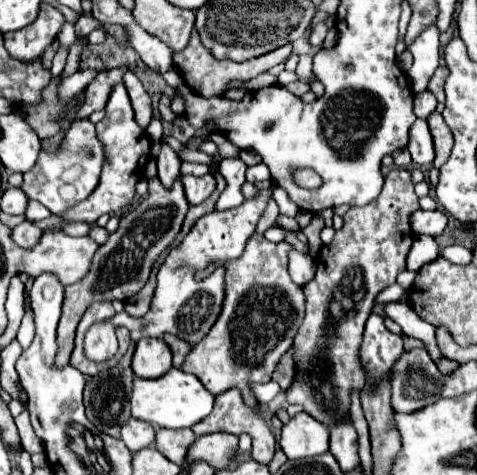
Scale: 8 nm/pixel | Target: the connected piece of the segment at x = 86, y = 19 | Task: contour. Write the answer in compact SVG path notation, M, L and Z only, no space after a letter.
M82 14L82 18L76 22L76 36L78 38L84 38L84 36L88 36L94 28L98 28L100 26L100 22L96 22L90 14Z

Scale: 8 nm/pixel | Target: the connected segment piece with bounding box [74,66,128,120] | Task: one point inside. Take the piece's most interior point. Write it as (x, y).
(97, 93)

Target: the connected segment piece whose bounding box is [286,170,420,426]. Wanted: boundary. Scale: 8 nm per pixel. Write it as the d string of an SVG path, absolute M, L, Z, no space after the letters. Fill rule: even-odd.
M390 170L384 180L380 196L366 206L352 206L344 214L344 226L336 230L336 236L330 244L322 246L316 264L316 276L304 286L306 294L306 316L300 326L294 346L296 346L296 380L286 392L290 404L298 402L304 410L326 426L336 424L346 418L350 412L350 390L362 388L364 368L360 364L360 344L366 318L372 312L374 298L380 290L396 282L396 276L406 270L406 256L414 242L410 230L410 216L420 208L414 184L408 170ZM358 266L364 276L364 296L344 312L344 316L330 324L330 302L334 292L342 286L344 276Z

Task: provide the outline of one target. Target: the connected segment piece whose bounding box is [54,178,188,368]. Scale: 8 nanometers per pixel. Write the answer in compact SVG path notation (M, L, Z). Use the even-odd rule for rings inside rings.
M158 178L150 180L148 198L142 200L136 206L136 210L130 210L122 218L118 230L114 234L110 234L108 242L98 248L88 276L84 276L76 284L66 286L62 318L60 318L60 324L58 324L58 358L54 362L56 366L64 368L68 364L72 348L74 348L76 326L78 326L82 314L86 312L86 308L92 302L100 302L100 300L128 300L138 290L142 290L142 286L148 282L152 264L174 242L176 234L180 232L186 212L188 212L188 202L186 202L184 188L182 188L180 180L174 182L170 192L158 182Z

